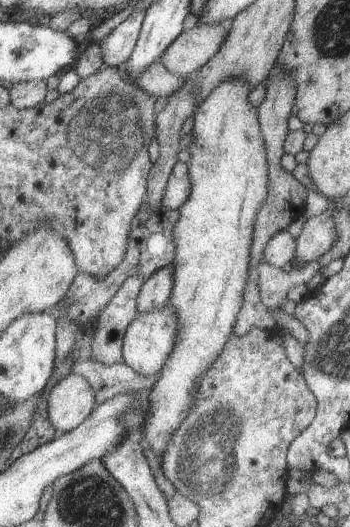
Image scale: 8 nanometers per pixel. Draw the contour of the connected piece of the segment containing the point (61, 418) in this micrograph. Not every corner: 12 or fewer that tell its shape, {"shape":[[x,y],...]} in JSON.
{"shape":[[67,375],[49,394],[49,419],[60,435],[96,407],[93,387]]}

